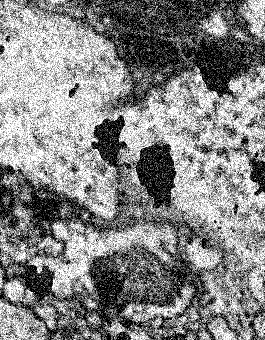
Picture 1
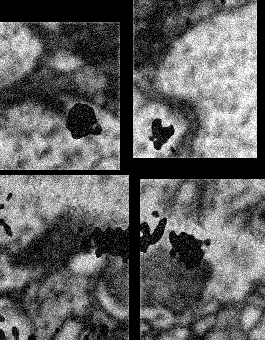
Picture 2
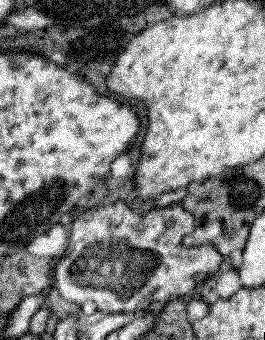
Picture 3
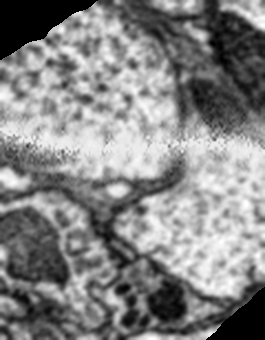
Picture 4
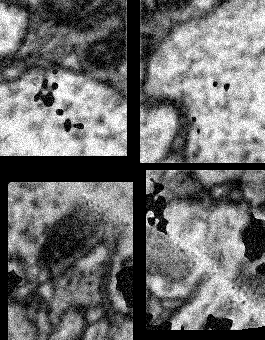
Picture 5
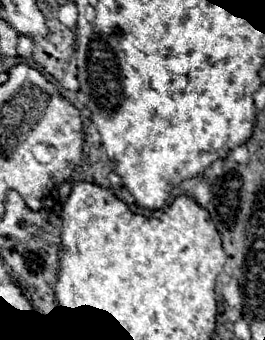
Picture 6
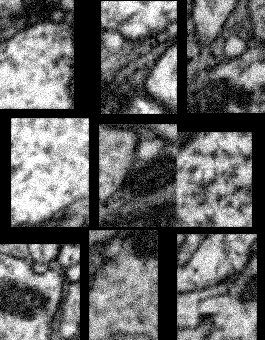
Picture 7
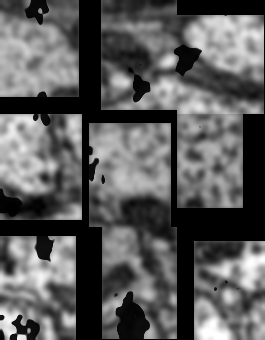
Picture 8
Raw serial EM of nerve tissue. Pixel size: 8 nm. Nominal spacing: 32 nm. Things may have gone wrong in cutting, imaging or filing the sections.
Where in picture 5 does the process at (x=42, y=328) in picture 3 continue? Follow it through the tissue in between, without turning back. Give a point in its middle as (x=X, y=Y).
(x=95, y=335)

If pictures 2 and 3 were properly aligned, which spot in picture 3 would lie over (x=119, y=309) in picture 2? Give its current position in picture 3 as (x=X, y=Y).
(x=74, y=295)

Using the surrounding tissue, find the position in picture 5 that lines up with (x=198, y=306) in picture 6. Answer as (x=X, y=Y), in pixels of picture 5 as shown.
(x=235, y=17)

